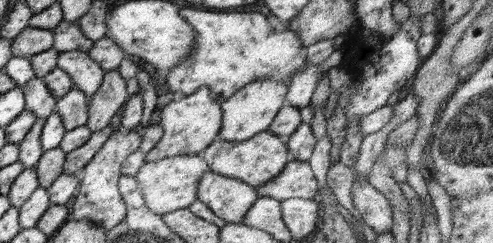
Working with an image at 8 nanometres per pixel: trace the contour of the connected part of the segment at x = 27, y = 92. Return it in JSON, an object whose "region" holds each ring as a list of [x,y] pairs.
{"region":[[[34,77],[22,87],[25,97],[25,109],[38,119],[48,118],[56,107],[57,98],[50,93],[43,78]]]}

